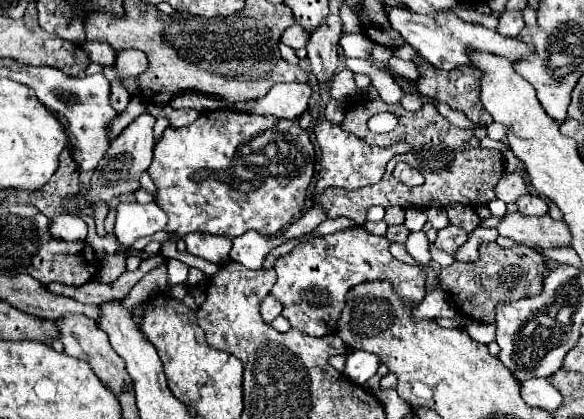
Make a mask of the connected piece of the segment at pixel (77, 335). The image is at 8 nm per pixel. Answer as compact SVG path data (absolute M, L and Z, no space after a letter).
M73 313L73 315L67 315L65 319L59 319L57 321L57 327L61 331L61 343L63 343L65 353L71 355L71 357L77 357L77 359L87 361L91 365L93 373L105 383L105 387L109 387L111 393L121 395L121 393L133 389L133 379L125 371L123 359L115 353L115 349L109 343L109 337L105 335L105 331L99 329L99 325L93 323L93 319L89 319L85 315Z

